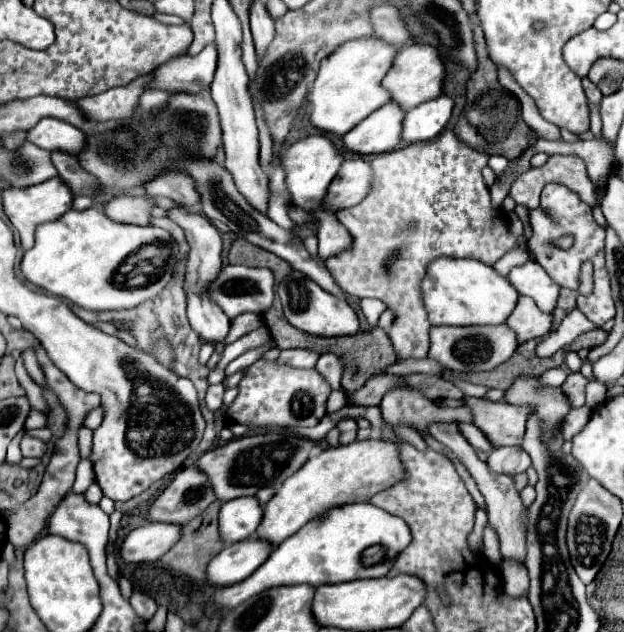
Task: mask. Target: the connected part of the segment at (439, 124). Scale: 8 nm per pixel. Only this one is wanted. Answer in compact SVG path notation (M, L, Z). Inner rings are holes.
M447 95L417 105L415 109L405 113L401 139L405 143L431 141L445 129L451 111L453 111L453 99Z

